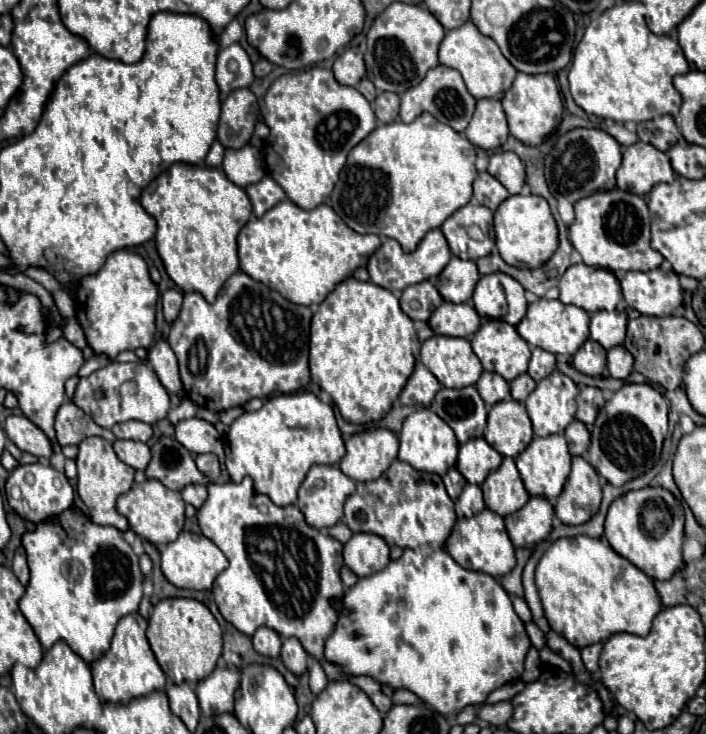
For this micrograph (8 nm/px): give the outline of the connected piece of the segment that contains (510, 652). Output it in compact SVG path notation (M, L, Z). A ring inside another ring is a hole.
M406 549L402 553L402 557L396 559L396 561L390 561L386 569L382 569L382 571L370 575L370 577L360 577L358 583L352 589L346 589L342 605L352 609L352 613L350 615L342 615L338 625L336 625L334 635L328 637L326 649L324 649L326 659L336 663L336 665L340 665L344 669L344 673L348 673L348 675L370 675L376 681L380 681L382 685L390 685L394 689L402 689L402 687L410 689L424 703L432 705L442 715L456 715L466 705L484 703L484 699L488 697L490 691L502 687L508 681L520 679L522 673L524 673L524 657L528 653L530 639L528 639L528 635L524 631L524 623L520 621L520 617L512 609L512 601L510 601L508 593L500 587L500 583L494 577L490 577L486 573L480 573L480 571L468 571L468 569L460 567L444 549L440 549L440 551L436 551L434 555L428 555L428 557L422 557L422 555L414 553L412 549Z

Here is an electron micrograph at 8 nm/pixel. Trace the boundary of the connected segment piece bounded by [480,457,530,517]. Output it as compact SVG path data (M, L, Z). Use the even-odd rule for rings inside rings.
M504 457L502 465L494 469L494 473L490 473L480 487L484 491L486 507L502 517L518 511L530 499L516 463L510 457Z

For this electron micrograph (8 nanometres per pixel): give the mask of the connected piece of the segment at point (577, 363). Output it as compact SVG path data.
M588 339L574 355L574 367L580 373L596 377L606 367L606 349L598 345L594 339Z

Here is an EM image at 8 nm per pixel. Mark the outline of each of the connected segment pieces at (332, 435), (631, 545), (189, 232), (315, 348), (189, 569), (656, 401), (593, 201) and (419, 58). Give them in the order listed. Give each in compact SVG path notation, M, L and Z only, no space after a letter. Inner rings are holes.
M292 393L268 399L268 403L260 411L242 413L232 425L228 435L223 438L224 453L226 453L226 469L234 481L242 481L244 477L252 477L256 491L268 495L278 507L286 507L296 503L296 493L300 483L304 481L308 469L318 461L318 465L336 465L344 453L344 439L336 423L336 415L332 405L322 403L314 393Z
M644 487L614 499L606 515L606 539L612 549L644 571L650 579L670 579L682 567L684 511L664 487Z
M176 163L164 173L160 173L148 187L142 191L140 199L142 207L148 215L156 219L156 251L164 263L166 273L182 291L198 291L212 303L222 287L222 283L238 271L238 253L236 253L236 237L240 229L248 223L252 213L250 199L246 191L234 185L220 167L206 167L206 165L188 165Z
M348 277L340 281L328 295L326 301L314 313L310 325L310 375L340 409L342 417L350 423L368 423L382 419L400 395L406 379L414 369L412 355L412 319L400 309L398 297L370 281L358 281Z
M182 531L176 541L162 547L162 573L172 585L178 585L182 589L196 589L196 591L212 589L214 579L226 567L228 567L228 561L224 553L210 539L198 533Z
M624 383L622 389L600 409L592 427L592 445L584 459L608 483L620 487L646 473L660 459L662 441L668 431L668 401L648 383Z
M616 187L580 199L574 203L574 211L576 217L568 227L568 237L586 265L604 267L608 271L650 271L664 261L664 257L650 247L650 213L642 197Z
M392 3L384 9L366 33L366 71L368 79L378 91L392 91L402 95L406 89L418 85L428 69L438 65L438 45L444 37L444 27L422 5Z

